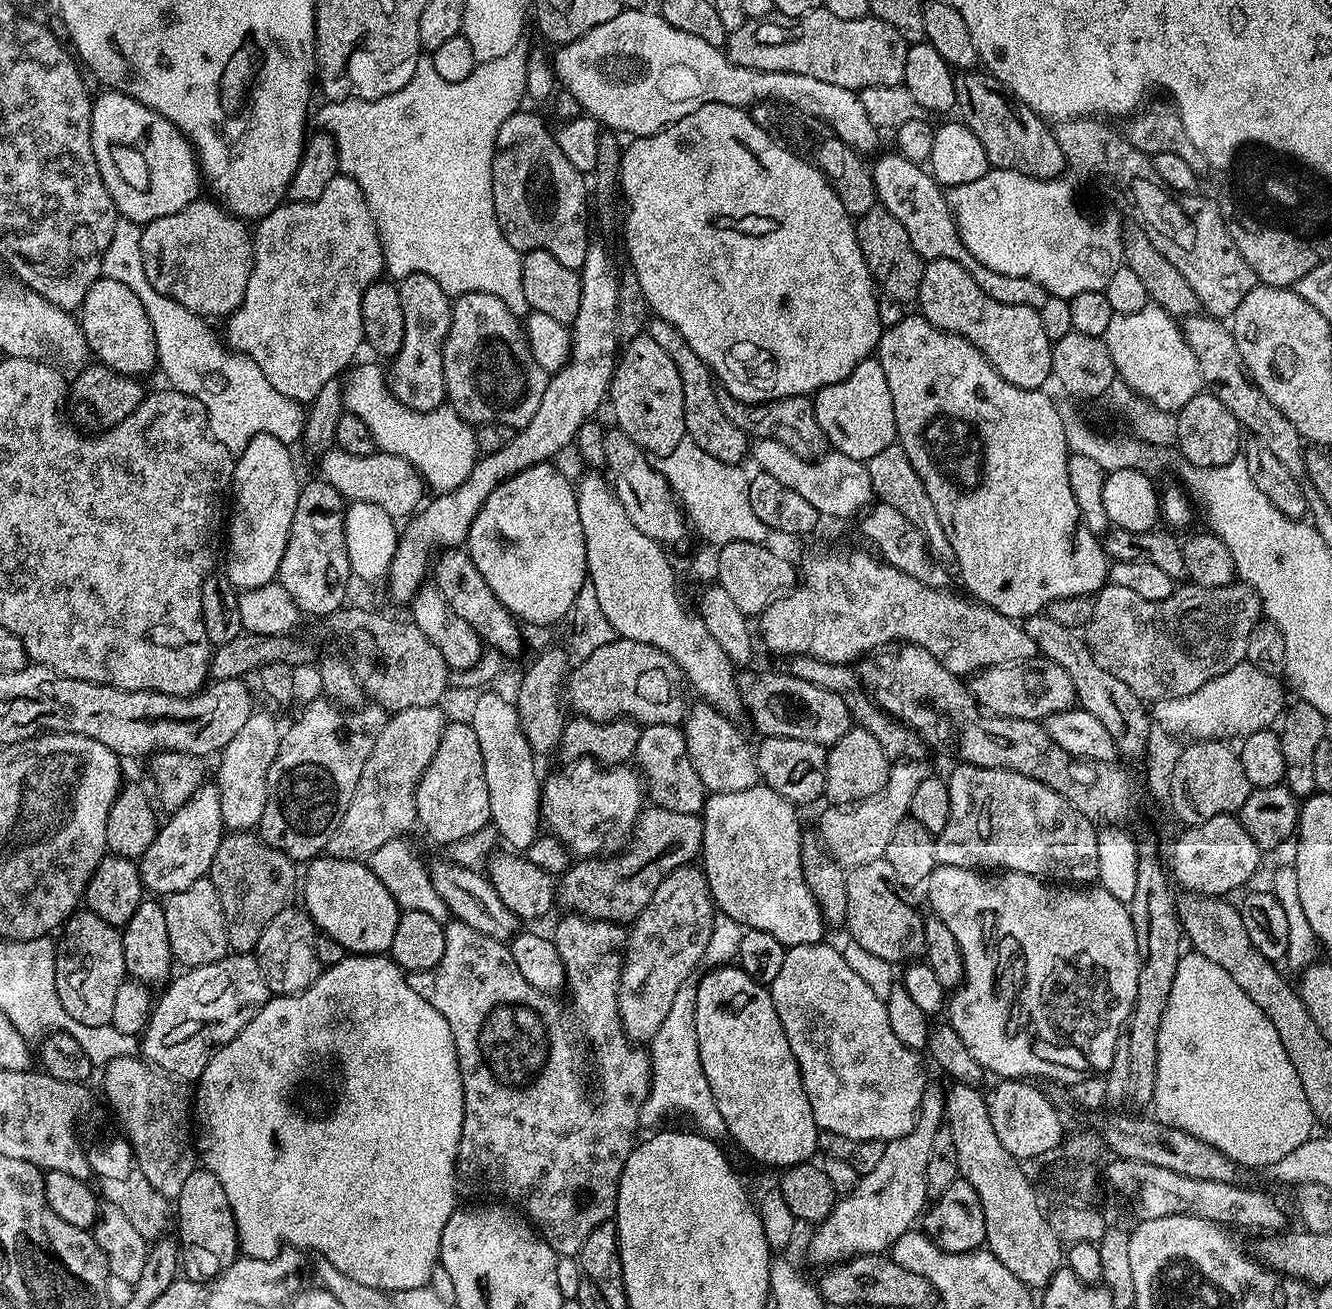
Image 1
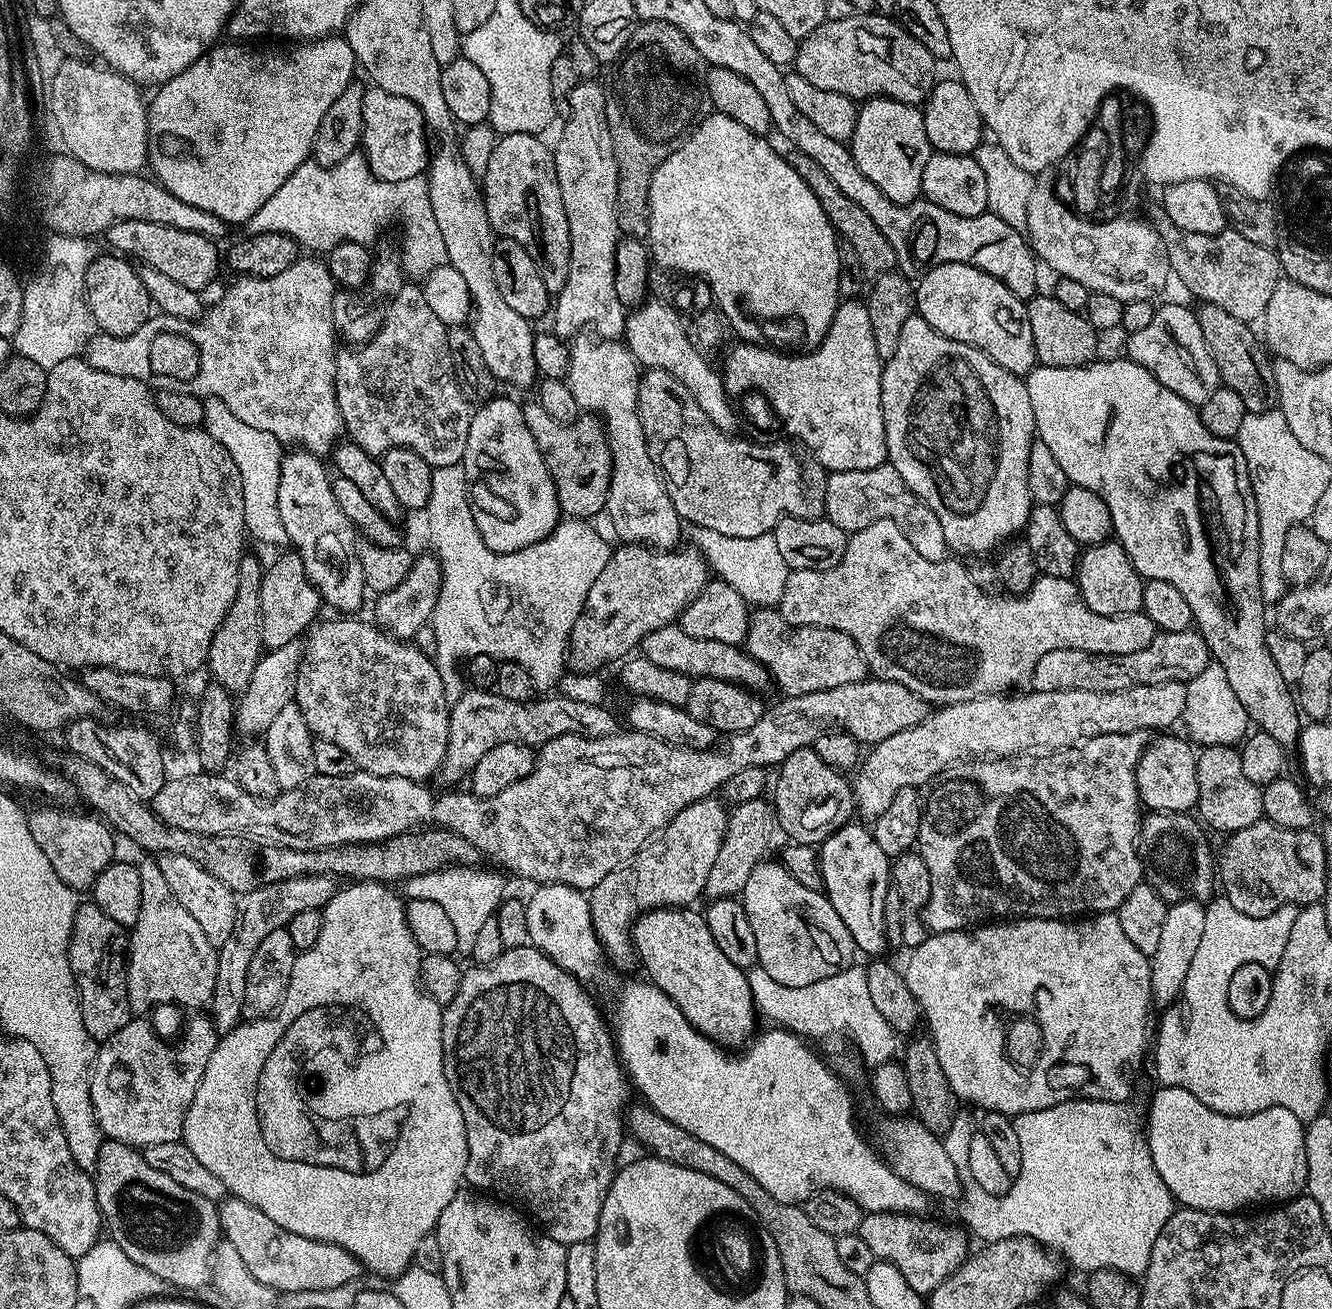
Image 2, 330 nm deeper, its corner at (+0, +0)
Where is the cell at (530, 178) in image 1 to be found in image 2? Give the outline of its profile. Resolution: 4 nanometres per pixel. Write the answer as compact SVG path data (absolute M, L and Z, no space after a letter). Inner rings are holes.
M530 133L501 135L482 173L482 195L493 233L514 238L534 258L546 290L555 294L566 286L570 274L570 226L562 206L562 190L558 190L556 157L540 140L539 135Z

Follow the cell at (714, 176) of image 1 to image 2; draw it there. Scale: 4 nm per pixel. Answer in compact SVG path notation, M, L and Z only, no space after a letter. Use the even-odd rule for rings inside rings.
M713 111L712 115L705 118L704 121L695 130L691 136L685 140L658 170L654 170L654 178L650 178L650 226L646 243L650 249L650 256L653 261L656 260L661 269L667 270L673 274L685 272L688 276L701 276L708 283L708 288L712 291L712 296L717 300L719 311L722 313L729 329L736 332L741 341L750 344L763 344L769 348L783 350L789 354L799 354L810 352L816 348L824 339L830 330L830 322L834 322L836 307L842 303L840 295L840 248L841 241L838 239L835 230L832 228L830 218L826 218L826 210L822 210L820 199L806 182L802 182L802 177L798 170L783 155L779 156L774 149L768 145L769 141L763 136L754 134L746 130L739 122L734 122L734 118L726 118L726 114Z

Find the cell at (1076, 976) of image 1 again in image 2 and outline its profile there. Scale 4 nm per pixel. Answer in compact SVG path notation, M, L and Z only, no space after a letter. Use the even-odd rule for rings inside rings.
M1096 914L1091 917L1092 924L1063 920L1034 920L1016 918L1011 922L988 922L963 932L937 932L929 935L919 946L907 953L908 965L902 971L910 994L920 1004L923 1023L928 1024L927 1031L936 1046L938 1062L942 1062L942 1071L946 1073L946 1082L961 1101L969 1100L977 1104L984 1112L1000 1112L1013 1118L1023 1112L1046 1110L1058 1106L1067 1100L1109 1100L1112 1103L1125 1103L1132 1092L1132 1080L1128 1075L1132 1067L1144 1056L1144 1047L1149 1047L1148 1007L1153 1007L1152 965L1130 938L1122 930L1120 917L1116 914Z

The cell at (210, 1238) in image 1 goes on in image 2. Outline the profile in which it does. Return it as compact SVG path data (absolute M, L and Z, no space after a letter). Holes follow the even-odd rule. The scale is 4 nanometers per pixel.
M231 1194L225 1195L224 1199L219 1201L218 1207L223 1239L229 1240L234 1250L238 1250L242 1262L246 1262L246 1270L250 1270L250 1274L254 1274L258 1282L278 1291L301 1292L302 1290L330 1290L333 1286L344 1286L359 1281L362 1265L354 1258L354 1254L350 1254L342 1246L306 1238L302 1234L294 1234L278 1226L278 1222L266 1218L266 1214L258 1210L258 1206L250 1206L250 1202Z

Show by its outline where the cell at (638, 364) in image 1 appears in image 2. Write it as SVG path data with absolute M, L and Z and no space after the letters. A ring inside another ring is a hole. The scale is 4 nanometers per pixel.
M535 402L523 405L526 430L530 430L542 458L554 478L554 490L561 513L573 520L588 520L605 511L610 490L612 452L608 448L608 436L603 423L595 415L588 414L575 424L554 422L546 410ZM585 419L585 420L584 420Z

